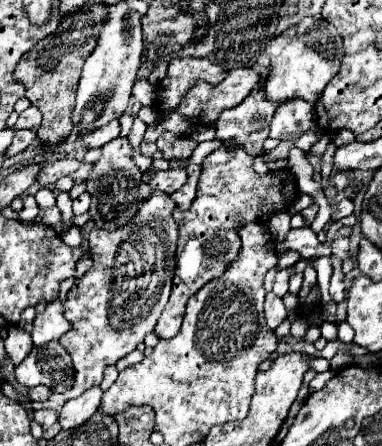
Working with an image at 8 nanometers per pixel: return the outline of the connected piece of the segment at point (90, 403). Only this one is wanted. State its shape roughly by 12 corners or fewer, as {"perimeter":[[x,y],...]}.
{"perimeter":[[92,387],[66,401],[62,429],[80,427],[100,407],[102,389]]}

